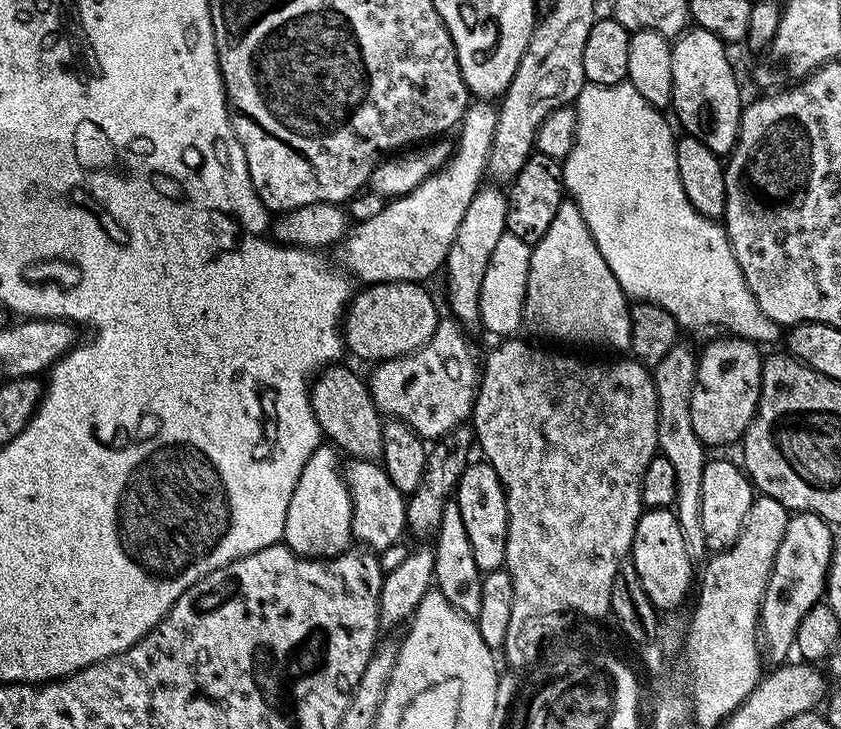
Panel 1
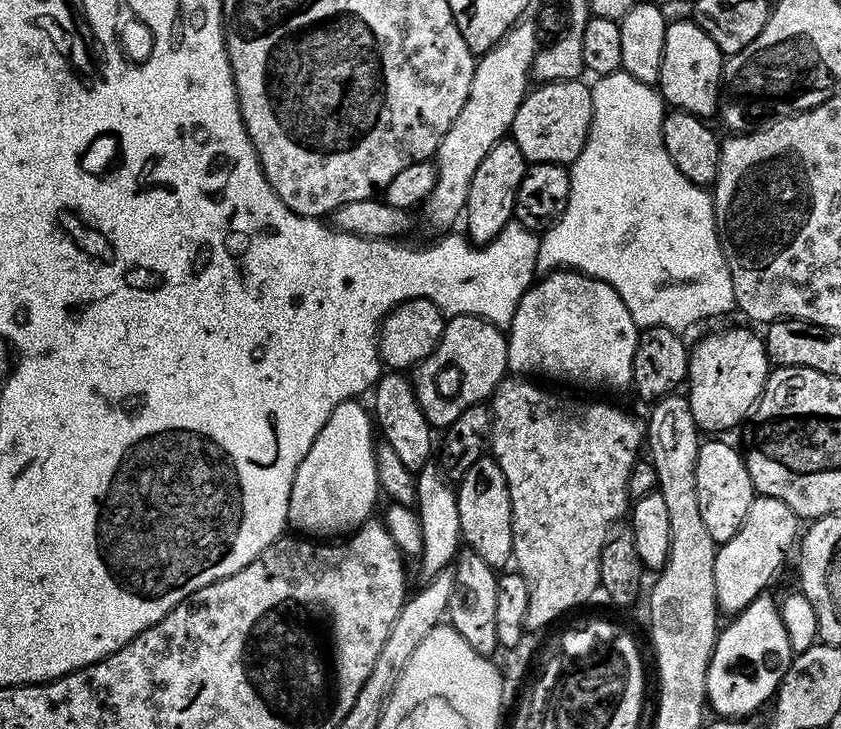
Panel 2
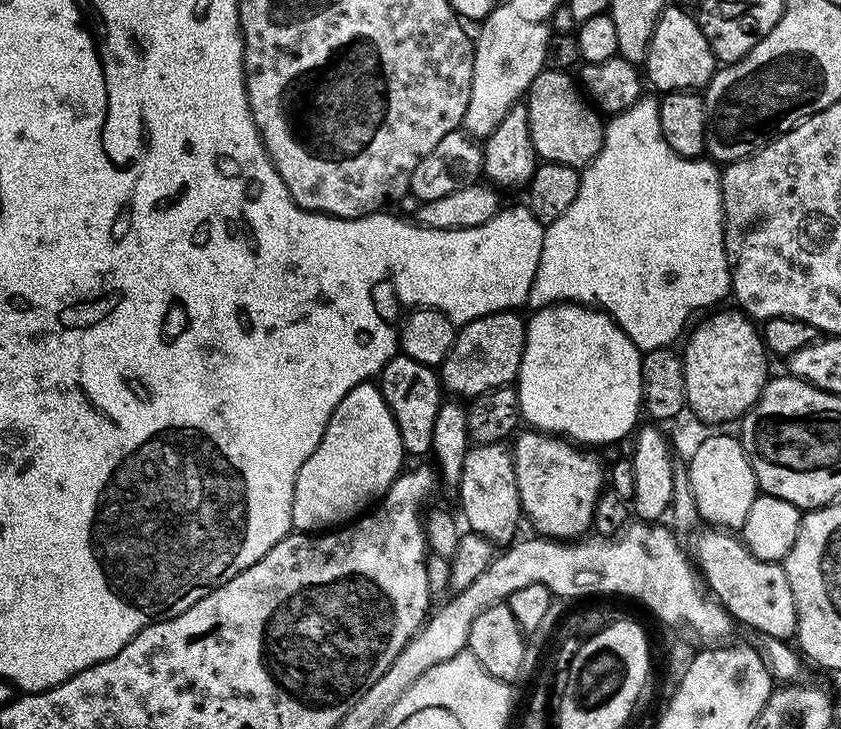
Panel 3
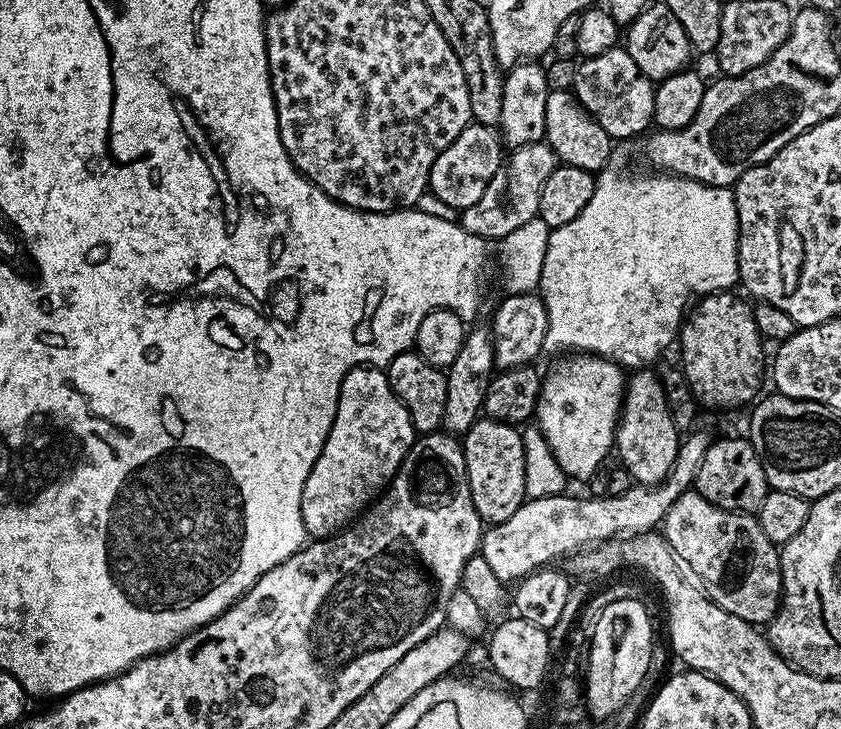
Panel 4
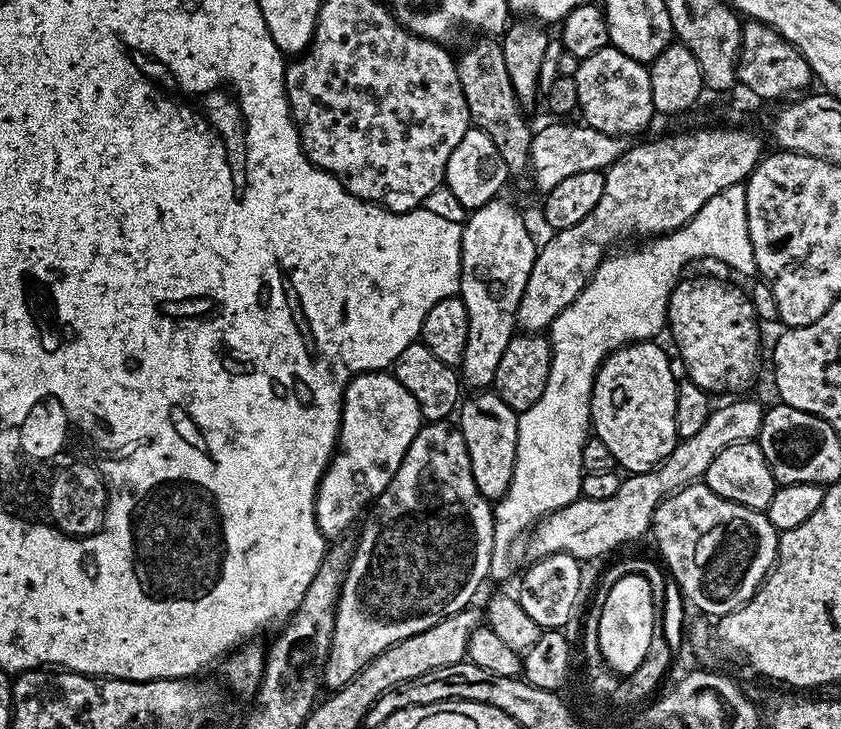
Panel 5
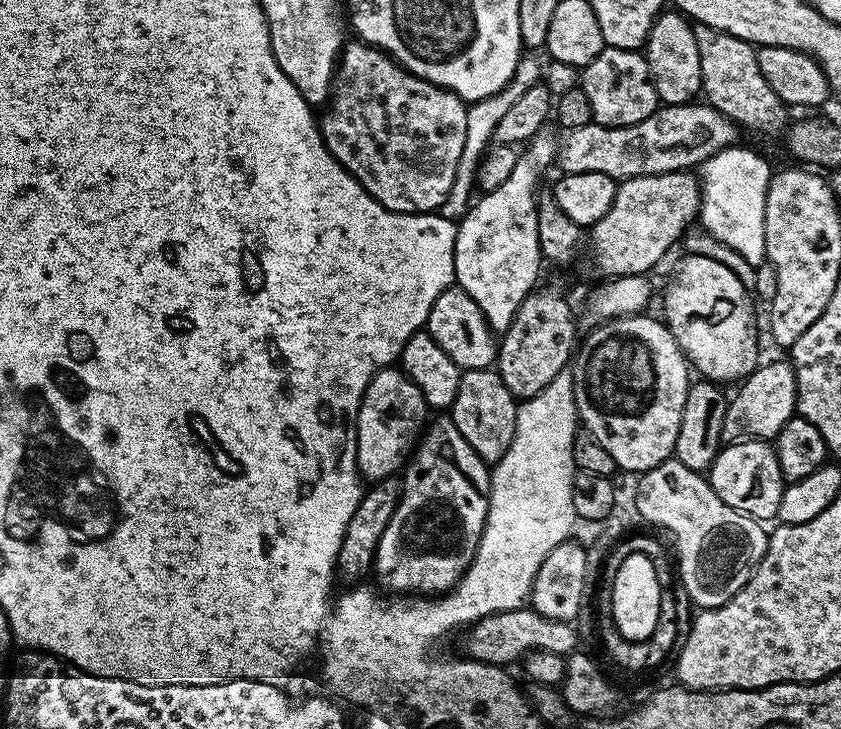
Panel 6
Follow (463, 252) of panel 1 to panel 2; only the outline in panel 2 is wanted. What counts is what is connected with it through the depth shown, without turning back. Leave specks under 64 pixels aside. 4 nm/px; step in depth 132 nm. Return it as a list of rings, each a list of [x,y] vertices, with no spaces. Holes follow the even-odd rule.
[[[511,138],[500,140],[486,154],[486,158],[482,158],[478,170],[474,170],[474,178],[470,178],[466,235],[471,243],[477,246],[488,244],[506,225],[513,223],[512,211],[518,198],[518,186],[522,186],[525,167],[525,158]]]

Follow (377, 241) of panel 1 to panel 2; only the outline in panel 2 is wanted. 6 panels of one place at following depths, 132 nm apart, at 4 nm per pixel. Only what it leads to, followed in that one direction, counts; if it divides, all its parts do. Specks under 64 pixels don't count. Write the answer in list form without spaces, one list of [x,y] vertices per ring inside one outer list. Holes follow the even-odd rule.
[[[517,22],[490,51],[477,59],[474,82],[470,82],[466,106],[462,106],[450,130],[446,130],[440,149],[434,157],[434,190],[430,190],[422,205],[424,216],[432,228],[448,230],[459,216],[461,219],[462,213],[468,207],[470,178],[474,178],[474,170],[478,170],[482,158],[486,158],[492,147],[509,135],[519,104],[529,91],[532,59],[538,51],[538,31],[535,23],[524,23]]]

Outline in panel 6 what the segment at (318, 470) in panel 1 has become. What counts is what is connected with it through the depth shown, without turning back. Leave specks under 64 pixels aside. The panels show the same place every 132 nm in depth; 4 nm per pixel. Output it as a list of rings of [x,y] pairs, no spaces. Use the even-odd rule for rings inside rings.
[[[385,366],[376,373],[356,412],[356,467],[365,481],[385,480],[405,467],[410,449],[426,427],[424,415],[429,412],[422,390],[399,367]]]

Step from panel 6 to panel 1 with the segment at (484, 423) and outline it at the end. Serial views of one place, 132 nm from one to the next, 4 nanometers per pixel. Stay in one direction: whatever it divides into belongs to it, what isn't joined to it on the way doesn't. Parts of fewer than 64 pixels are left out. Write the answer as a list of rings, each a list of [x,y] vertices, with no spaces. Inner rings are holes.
[[[486,462],[469,463],[467,470],[456,484],[454,501],[466,525],[470,546],[474,546],[474,562],[478,562],[481,573],[499,572],[505,567],[506,538],[508,537],[508,511],[506,494],[494,466]]]

